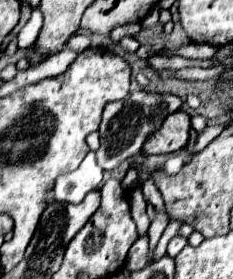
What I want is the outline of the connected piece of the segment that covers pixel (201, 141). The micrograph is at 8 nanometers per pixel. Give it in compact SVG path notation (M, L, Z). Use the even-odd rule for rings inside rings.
M212 127L204 129L202 133L198 133L198 137L196 137L194 145L192 145L192 147L186 147L186 149L184 149L184 153L196 153L196 151L204 149L204 147L206 147L210 141L212 141Z

